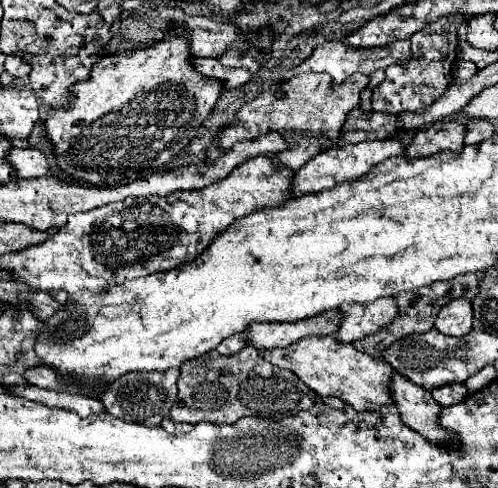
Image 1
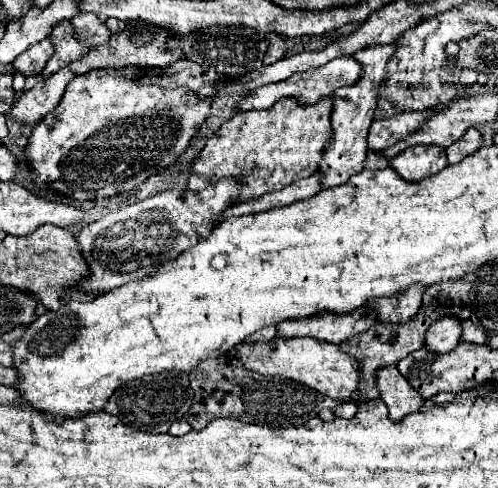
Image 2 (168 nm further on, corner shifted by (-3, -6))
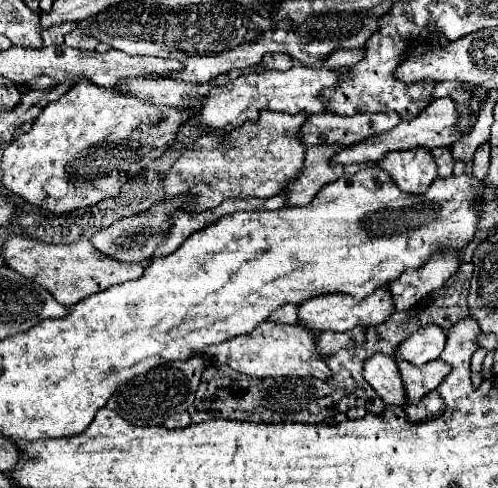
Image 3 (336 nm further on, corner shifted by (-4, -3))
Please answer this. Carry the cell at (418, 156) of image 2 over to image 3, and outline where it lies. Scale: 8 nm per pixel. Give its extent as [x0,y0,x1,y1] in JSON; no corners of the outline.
[378,148,438,194]

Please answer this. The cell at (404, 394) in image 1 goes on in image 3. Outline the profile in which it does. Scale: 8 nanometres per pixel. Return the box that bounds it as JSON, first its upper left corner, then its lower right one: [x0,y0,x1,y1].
[362,354,406,406]

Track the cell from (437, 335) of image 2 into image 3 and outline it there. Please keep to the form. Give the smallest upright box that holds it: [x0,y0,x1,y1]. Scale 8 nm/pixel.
[396,326,446,366]

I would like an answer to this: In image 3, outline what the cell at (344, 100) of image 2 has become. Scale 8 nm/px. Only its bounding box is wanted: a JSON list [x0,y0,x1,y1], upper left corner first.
[284,144,344,206]

